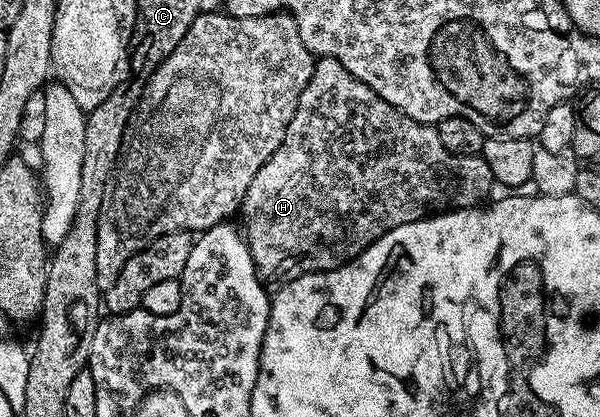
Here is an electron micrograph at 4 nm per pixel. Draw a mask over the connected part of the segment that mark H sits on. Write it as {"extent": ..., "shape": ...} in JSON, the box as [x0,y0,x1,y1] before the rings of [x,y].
{"extent":[238,57,492,283],"shape":[[[321,57],[313,65],[312,75],[298,100],[298,108],[286,128],[286,136],[282,144],[274,152],[274,156],[270,156],[270,160],[266,160],[266,164],[258,168],[254,180],[250,180],[250,188],[246,188],[238,214],[239,217],[244,217],[243,238],[248,242],[256,273],[261,279],[280,278],[279,281],[285,283],[303,274],[312,274],[316,270],[333,270],[344,265],[352,258],[357,258],[367,246],[377,242],[383,234],[402,224],[410,224],[418,221],[419,218],[429,217],[433,212],[475,207],[481,200],[487,199],[492,182],[492,173],[483,156],[454,155],[448,152],[439,140],[439,132],[435,125],[406,116],[398,108],[382,100],[382,96],[375,94],[366,84],[362,84],[362,80],[346,72],[346,68],[338,64],[338,60]]]}

